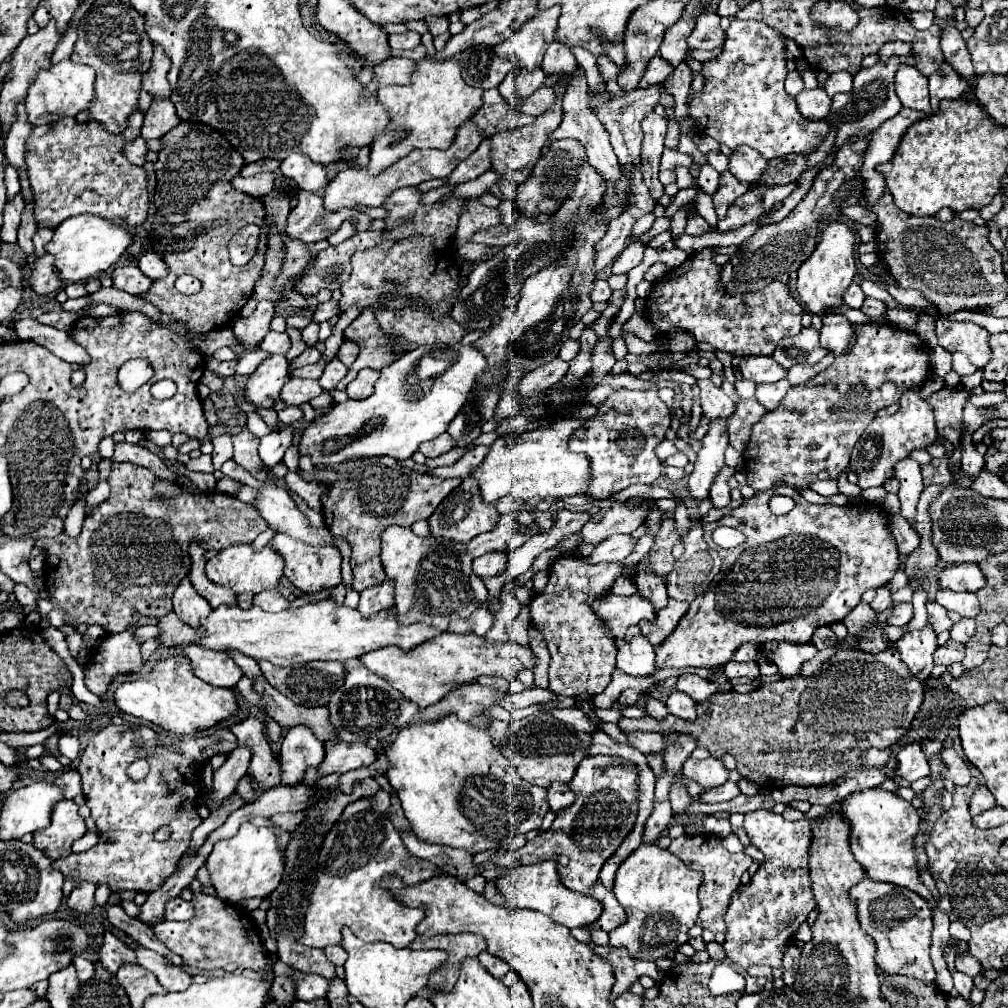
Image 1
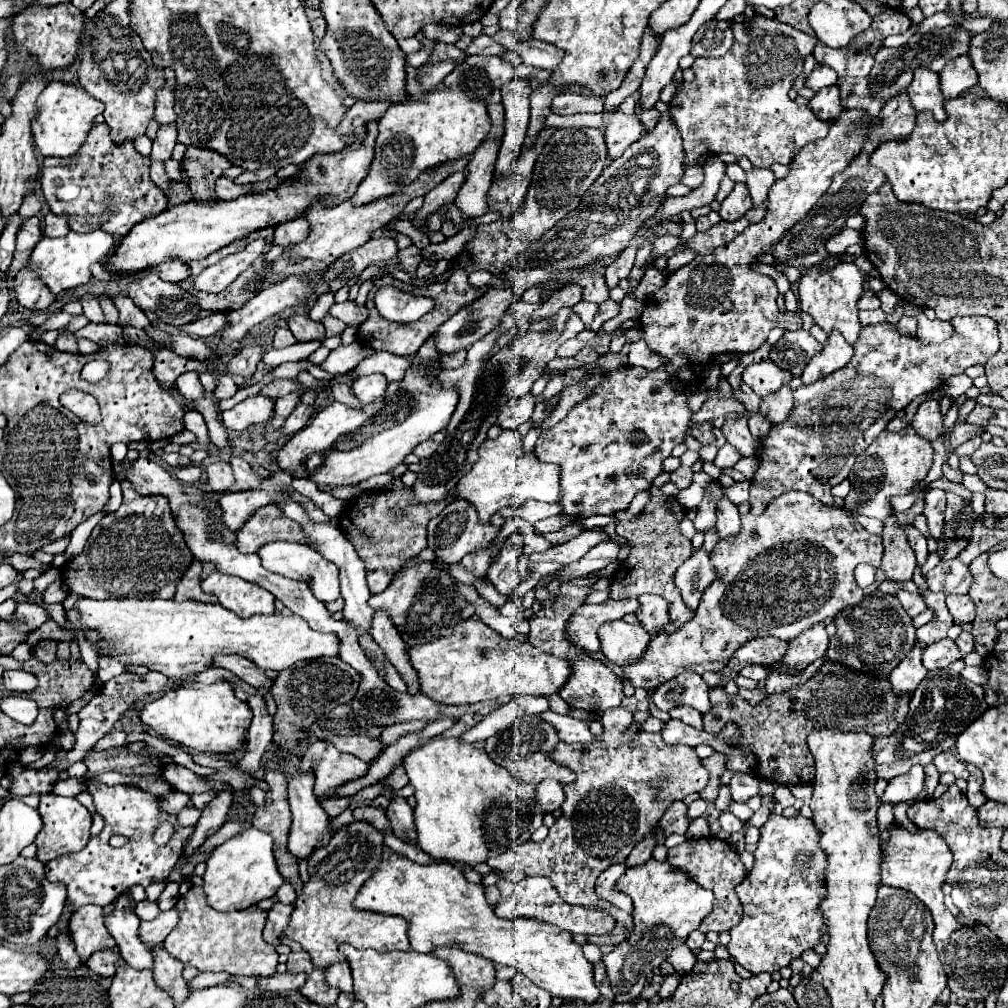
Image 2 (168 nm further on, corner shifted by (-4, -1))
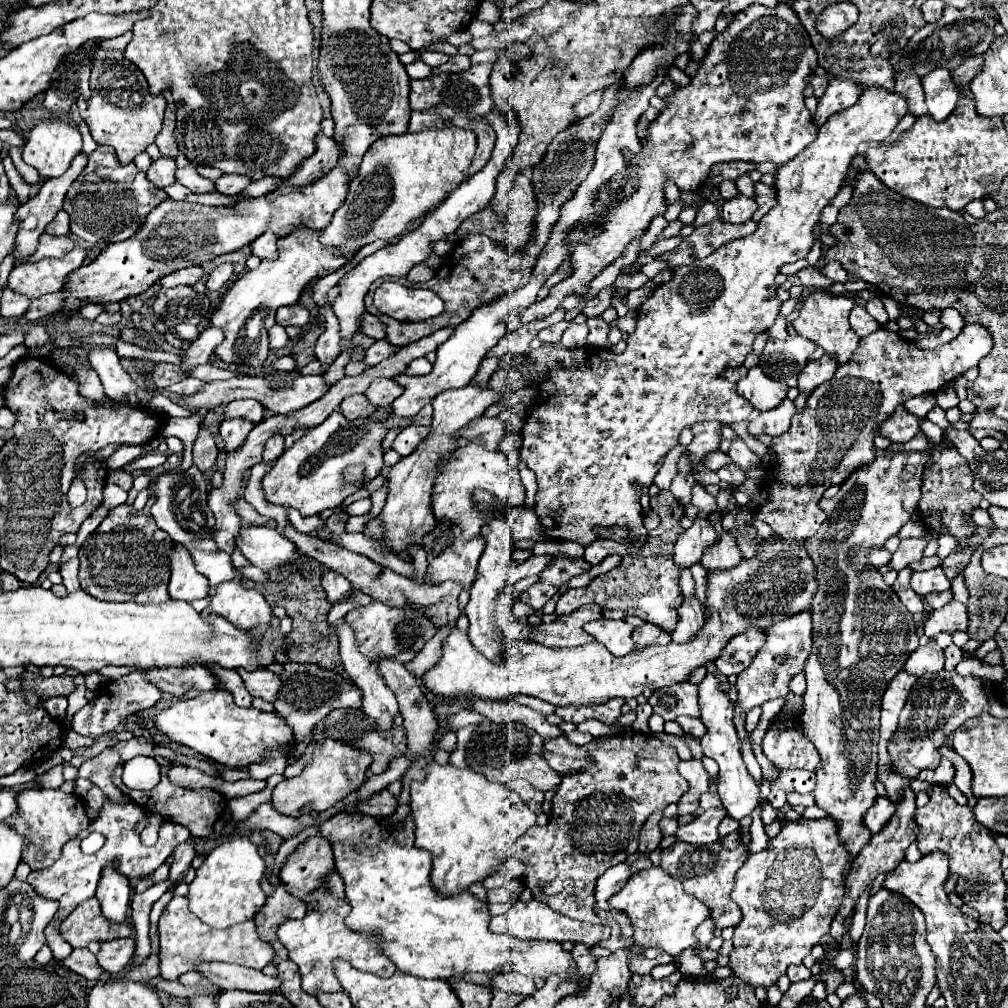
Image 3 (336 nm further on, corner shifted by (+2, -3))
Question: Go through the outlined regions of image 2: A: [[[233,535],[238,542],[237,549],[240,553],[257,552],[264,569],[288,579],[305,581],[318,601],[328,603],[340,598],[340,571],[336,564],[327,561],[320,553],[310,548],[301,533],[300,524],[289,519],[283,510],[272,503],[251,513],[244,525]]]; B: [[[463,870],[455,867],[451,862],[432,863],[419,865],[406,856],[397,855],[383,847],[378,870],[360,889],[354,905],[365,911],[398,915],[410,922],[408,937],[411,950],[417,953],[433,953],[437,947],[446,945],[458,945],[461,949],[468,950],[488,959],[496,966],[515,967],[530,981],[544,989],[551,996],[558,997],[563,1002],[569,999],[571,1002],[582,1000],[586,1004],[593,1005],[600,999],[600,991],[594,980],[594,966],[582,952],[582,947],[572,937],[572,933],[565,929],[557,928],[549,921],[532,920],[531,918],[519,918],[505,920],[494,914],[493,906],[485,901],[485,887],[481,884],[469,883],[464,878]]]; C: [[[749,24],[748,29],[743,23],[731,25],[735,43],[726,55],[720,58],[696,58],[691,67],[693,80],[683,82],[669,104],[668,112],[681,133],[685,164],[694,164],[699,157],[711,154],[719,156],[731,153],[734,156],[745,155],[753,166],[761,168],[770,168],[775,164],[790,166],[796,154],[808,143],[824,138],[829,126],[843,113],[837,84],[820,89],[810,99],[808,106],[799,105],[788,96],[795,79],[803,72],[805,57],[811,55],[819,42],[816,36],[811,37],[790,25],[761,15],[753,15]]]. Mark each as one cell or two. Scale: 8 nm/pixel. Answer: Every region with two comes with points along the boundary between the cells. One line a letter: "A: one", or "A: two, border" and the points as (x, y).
A: two, border (306, 544), (292, 540), (277, 539), (266, 542), (256, 551)
B: one
C: two, border (809, 105), (809, 108), (816, 116), (831, 123)

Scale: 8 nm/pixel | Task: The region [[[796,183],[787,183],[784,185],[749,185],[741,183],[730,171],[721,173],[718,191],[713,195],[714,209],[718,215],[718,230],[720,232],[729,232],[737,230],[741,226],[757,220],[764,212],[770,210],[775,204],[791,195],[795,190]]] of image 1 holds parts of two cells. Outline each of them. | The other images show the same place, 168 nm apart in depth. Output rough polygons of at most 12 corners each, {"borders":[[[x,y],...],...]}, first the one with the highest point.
{"borders":[[[730,171],[721,173],[713,195],[718,218],[725,218],[736,198],[751,185],[741,183]],[[796,183],[751,185],[736,198],[722,233],[757,220],[783,202]]]}

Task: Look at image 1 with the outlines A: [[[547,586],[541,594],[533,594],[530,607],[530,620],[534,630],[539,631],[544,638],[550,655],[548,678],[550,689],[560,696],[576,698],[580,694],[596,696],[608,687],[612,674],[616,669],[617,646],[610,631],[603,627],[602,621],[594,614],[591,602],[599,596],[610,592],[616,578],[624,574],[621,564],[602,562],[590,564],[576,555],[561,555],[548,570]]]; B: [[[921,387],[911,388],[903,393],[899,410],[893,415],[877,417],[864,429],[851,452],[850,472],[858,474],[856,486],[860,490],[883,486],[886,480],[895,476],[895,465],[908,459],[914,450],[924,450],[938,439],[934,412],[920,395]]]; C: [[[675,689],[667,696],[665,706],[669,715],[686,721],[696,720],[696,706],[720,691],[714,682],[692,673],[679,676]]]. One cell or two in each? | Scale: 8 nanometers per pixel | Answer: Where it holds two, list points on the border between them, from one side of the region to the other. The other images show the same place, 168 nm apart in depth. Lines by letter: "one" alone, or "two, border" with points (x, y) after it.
A: one
B: one
C: two, border (676, 690), (686, 693), (697, 704)

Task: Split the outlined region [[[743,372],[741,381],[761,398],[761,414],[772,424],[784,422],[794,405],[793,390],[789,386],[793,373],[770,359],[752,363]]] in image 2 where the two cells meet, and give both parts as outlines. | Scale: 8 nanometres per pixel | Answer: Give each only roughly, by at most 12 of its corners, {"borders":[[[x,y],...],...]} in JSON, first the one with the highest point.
{"borders":[[[770,359],[752,363],[741,381],[760,398],[789,385],[793,373]],[[792,388],[761,398],[761,414],[772,424],[784,422],[794,405]]]}

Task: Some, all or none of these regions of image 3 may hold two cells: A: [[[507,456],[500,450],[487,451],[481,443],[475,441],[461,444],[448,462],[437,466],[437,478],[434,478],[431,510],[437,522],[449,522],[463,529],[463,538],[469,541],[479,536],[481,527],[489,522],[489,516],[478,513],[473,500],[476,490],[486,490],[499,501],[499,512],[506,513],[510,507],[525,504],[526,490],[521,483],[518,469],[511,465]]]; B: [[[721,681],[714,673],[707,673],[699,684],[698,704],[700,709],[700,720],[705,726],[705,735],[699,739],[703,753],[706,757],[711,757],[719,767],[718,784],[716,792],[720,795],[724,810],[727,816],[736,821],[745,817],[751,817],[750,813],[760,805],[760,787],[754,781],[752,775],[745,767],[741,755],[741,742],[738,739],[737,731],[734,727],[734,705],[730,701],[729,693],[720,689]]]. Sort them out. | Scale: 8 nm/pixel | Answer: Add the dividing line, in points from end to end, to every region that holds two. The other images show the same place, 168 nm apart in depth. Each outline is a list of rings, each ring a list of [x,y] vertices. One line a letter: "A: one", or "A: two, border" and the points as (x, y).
A: one
B: one

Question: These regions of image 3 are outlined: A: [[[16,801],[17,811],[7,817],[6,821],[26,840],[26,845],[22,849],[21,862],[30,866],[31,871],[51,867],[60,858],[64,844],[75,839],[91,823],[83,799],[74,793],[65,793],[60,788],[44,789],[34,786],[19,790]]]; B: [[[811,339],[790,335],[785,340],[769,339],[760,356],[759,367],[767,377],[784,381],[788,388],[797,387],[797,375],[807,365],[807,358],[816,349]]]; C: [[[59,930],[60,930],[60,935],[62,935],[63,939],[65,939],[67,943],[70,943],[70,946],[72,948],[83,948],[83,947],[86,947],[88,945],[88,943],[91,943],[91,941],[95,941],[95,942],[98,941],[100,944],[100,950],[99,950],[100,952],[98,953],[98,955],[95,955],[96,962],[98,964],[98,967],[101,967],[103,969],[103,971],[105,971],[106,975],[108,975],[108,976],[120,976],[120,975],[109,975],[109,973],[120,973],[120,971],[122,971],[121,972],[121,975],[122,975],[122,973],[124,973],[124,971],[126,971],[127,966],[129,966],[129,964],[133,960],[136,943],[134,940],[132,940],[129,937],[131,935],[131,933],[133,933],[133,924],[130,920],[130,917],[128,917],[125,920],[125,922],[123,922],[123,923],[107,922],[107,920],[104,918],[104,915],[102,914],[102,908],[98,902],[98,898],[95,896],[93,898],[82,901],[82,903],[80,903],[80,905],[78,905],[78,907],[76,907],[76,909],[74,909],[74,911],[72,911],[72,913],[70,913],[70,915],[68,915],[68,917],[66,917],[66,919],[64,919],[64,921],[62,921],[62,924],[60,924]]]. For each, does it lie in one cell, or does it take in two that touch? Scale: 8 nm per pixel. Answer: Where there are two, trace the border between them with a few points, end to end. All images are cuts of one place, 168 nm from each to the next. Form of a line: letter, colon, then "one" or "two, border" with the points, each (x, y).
A: one
B: one
C: two, border (128, 937), (117, 937), (99, 942)

